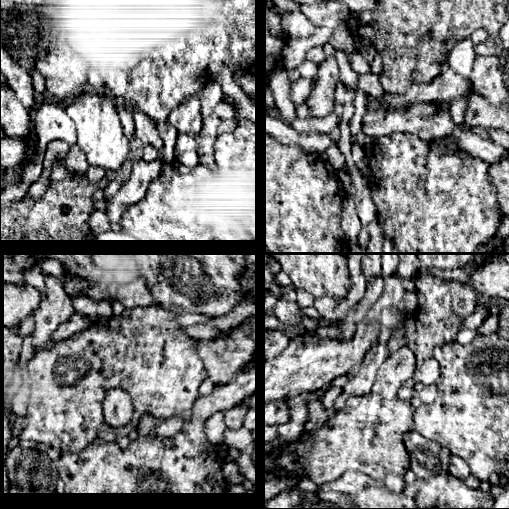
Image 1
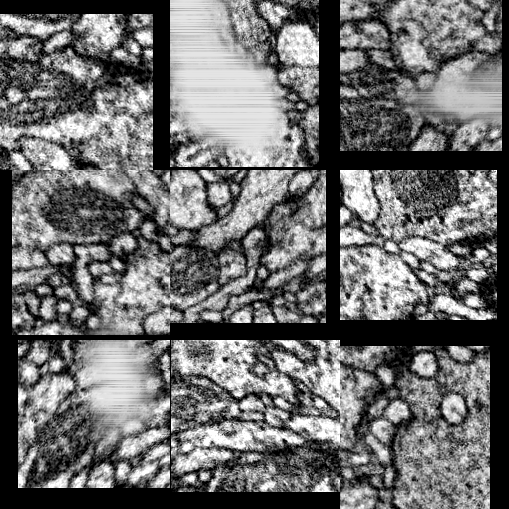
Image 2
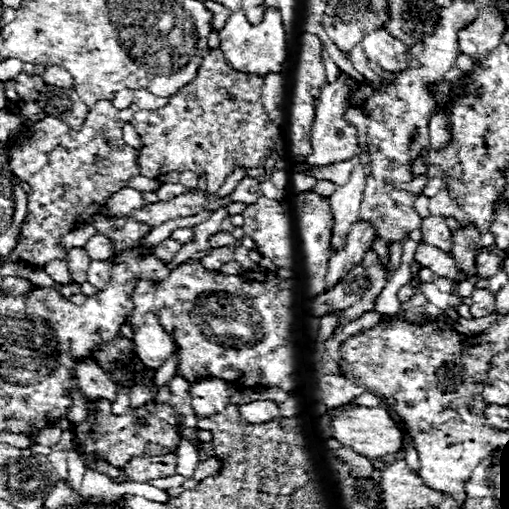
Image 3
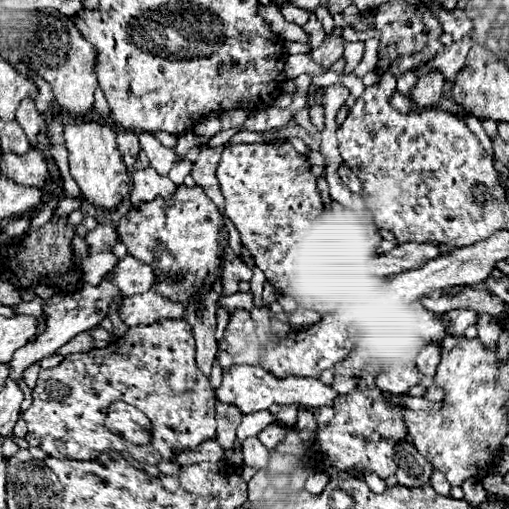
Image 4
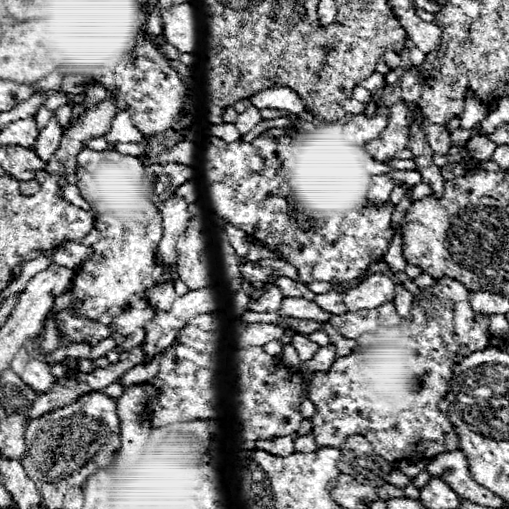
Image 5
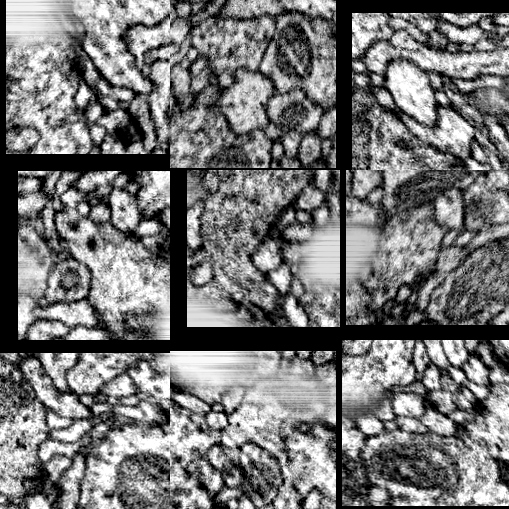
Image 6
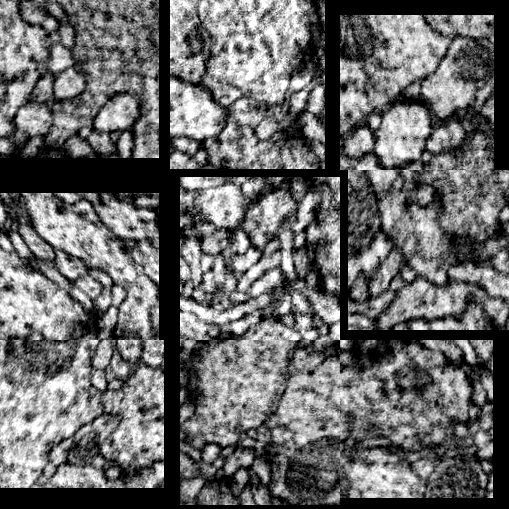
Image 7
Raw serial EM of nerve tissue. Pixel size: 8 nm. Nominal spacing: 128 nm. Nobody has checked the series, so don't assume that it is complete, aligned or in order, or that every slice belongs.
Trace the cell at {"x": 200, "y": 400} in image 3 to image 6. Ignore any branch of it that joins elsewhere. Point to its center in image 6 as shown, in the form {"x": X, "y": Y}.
{"x": 57, "y": 359}

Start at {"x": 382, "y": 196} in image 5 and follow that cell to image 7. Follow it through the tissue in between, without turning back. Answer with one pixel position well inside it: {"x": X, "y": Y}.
{"x": 122, "y": 220}

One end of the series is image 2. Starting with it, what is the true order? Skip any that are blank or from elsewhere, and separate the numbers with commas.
2, 6, 5, 3, 7, 1, 4

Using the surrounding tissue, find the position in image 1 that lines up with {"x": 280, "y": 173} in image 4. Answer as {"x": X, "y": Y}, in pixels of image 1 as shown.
{"x": 302, "y": 170}

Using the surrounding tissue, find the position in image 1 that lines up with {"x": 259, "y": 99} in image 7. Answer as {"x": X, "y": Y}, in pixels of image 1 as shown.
{"x": 423, "y": 269}

